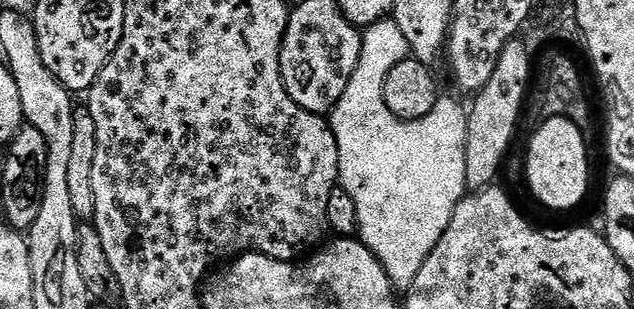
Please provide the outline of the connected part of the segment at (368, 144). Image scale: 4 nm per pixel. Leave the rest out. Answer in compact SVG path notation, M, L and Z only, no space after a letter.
M390 20L383 22L375 22L373 26L367 27L363 31L364 34L358 41L359 54L356 60L356 66L352 69L352 75L348 78L346 88L342 92L342 96L337 100L335 106L330 111L330 119L332 118L332 126L330 125L330 133L333 141L336 142L336 152L338 156L338 175L339 189L353 201L354 212L356 213L356 230L355 237L358 239L359 245L363 247L368 254L386 271L387 277L393 278L396 282L411 283L412 279L418 276L418 272L422 268L422 264L430 256L430 252L438 244L438 240L442 236L444 229L450 224L452 213L455 212L456 206L460 203L461 198L466 194L466 183L464 180L464 137L468 131L468 123L466 121L465 111L460 110L443 110L437 108L431 110L426 116L422 116L413 122L402 122L391 116L386 116L383 104L384 81L390 72L390 68L394 68L405 57L406 48L404 40L395 28L395 23Z

